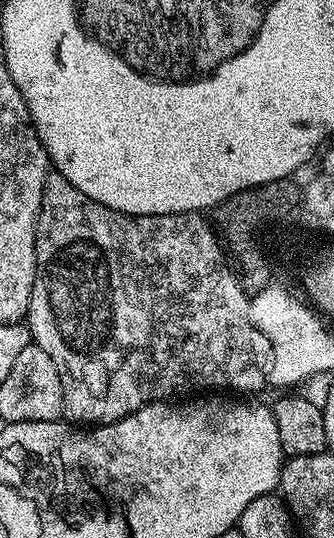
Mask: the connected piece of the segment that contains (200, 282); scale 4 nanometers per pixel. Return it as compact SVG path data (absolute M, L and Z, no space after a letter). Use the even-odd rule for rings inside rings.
M51 170L45 175L41 209L37 215L37 228L33 233L37 269L31 290L27 327L32 343L38 344L59 370L65 403L64 415L70 421L81 426L114 424L116 420L131 415L144 404L156 400L181 398L184 392L205 394L208 384L233 384L233 388L261 388L261 384L265 384L265 376L271 374L273 348L265 348L265 340L261 340L261 336L253 332L245 296L241 296L241 288L233 284L233 276L229 276L231 265L227 253L221 241L217 239L212 223L202 213L176 212L158 216L128 216L116 207L95 202L93 197L83 194L83 190L71 186L71 182L63 178L63 174Z

